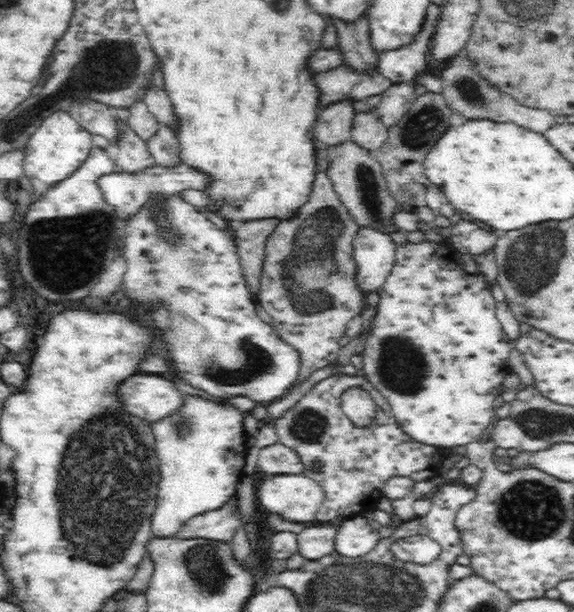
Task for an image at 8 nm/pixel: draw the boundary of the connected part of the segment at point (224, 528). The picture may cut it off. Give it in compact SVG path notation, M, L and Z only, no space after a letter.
M236 495L232 496L228 503L222 507L222 509L216 509L211 512L206 512L200 514L199 516L192 517L191 520L188 520L173 536L176 540L193 540L196 538L202 539L202 541L212 541L212 542L220 542L230 544L232 541L232 537L234 537L234 533L236 529L240 529L242 527L242 520L240 518L236 518L234 516L234 512L232 512L235 507L235 503L237 503Z

